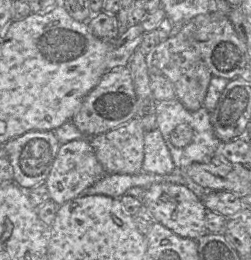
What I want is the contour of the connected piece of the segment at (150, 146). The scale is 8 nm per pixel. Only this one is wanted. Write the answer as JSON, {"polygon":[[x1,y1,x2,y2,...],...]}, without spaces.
{"polygon":[[158,129,144,132,142,172,165,175,175,171,169,149]]}

